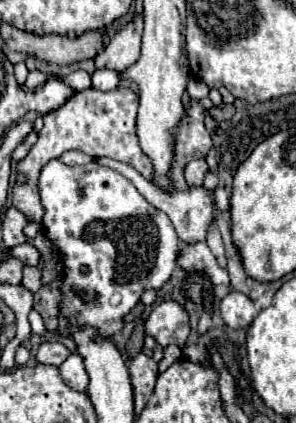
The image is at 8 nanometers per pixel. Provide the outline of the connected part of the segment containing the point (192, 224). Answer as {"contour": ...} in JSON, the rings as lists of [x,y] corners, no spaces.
{"contour":[[[99,159],[99,163],[105,165],[105,167],[115,169],[115,171],[121,173],[121,175],[125,175],[125,177],[137,187],[137,191],[139,191],[155,209],[163,211],[163,213],[171,219],[171,223],[173,223],[173,227],[175,227],[175,233],[177,233],[177,237],[179,237],[183,243],[191,245],[191,243],[197,243],[197,241],[205,241],[207,229],[209,229],[209,225],[211,225],[211,221],[213,221],[213,197],[211,197],[211,193],[209,193],[203,185],[199,185],[199,187],[197,187],[197,185],[189,185],[185,191],[177,191],[177,193],[167,195],[165,191],[159,191],[151,181],[147,181],[139,171],[135,171],[135,169],[133,169],[131,165],[127,165],[127,163],[113,161],[113,159]]]}

